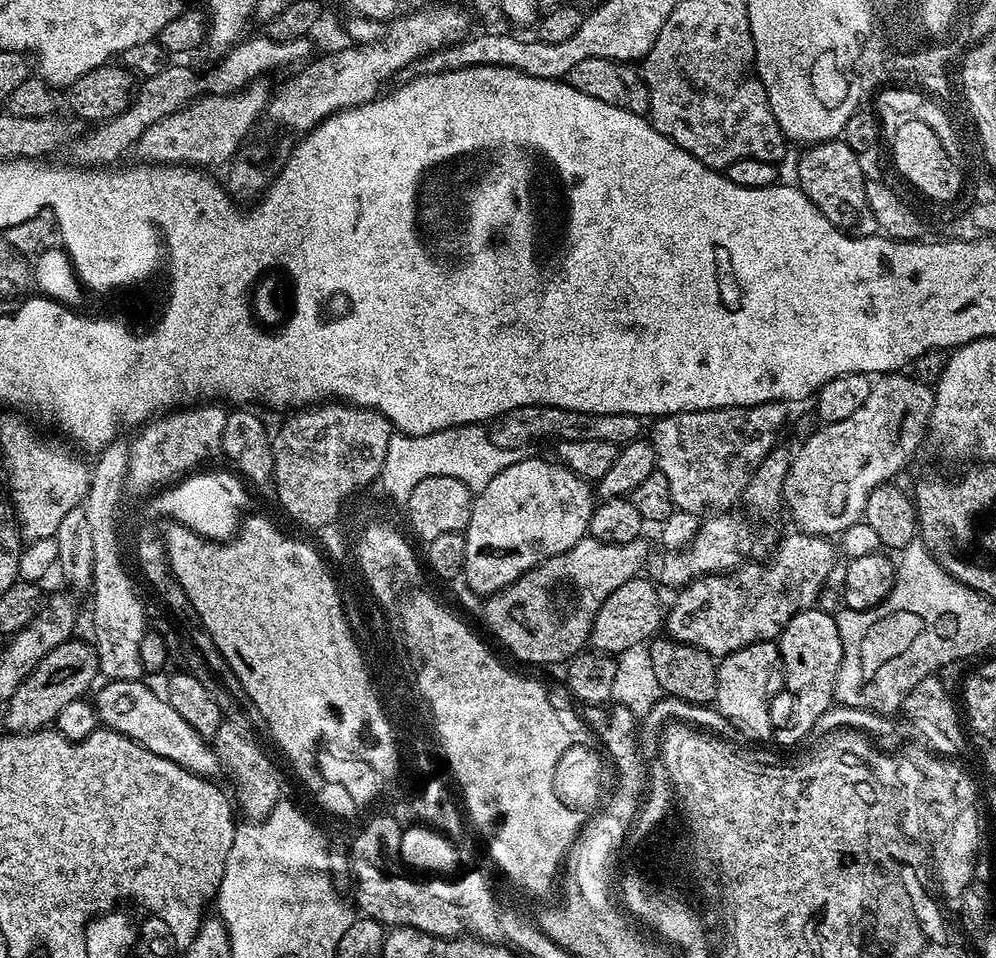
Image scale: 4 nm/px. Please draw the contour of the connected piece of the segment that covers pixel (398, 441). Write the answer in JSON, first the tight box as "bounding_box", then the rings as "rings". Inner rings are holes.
{"bounding_box":[378,424,525,498],"rings":[[[463,424],[457,428],[447,428],[446,430],[438,430],[421,436],[393,434],[386,446],[386,462],[380,471],[378,484],[382,492],[382,487],[384,487],[386,495],[406,498],[412,493],[414,486],[418,486],[418,482],[422,482],[422,478],[445,476],[446,478],[467,480],[468,489],[473,494],[479,494],[483,488],[490,486],[493,478],[498,478],[498,474],[502,474],[502,470],[506,470],[506,466],[514,466],[514,462],[525,459],[525,456],[525,449],[522,448],[502,450],[502,446],[494,446],[494,442],[490,442],[488,437],[487,427],[478,424]]]}

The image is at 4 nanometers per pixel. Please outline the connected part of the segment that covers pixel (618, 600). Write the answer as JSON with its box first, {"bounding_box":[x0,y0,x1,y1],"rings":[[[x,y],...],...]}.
{"bounding_box":[590,574,662,654],"rings":[[[641,574],[630,578],[626,582],[622,582],[622,586],[618,586],[618,590],[614,590],[614,594],[610,594],[610,598],[606,598],[606,602],[602,602],[602,610],[598,610],[598,614],[594,618],[594,626],[590,637],[590,644],[597,653],[600,654],[617,654],[616,652],[628,652],[631,648],[636,648],[640,643],[651,641],[657,635],[656,632],[662,628],[662,608],[660,612],[660,592],[651,579],[646,578],[647,575]]]}

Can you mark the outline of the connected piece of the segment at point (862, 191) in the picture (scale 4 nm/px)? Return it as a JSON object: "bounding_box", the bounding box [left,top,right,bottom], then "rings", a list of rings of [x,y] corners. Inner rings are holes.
{"bounding_box":[796,138,870,230],"rings":[[[843,138],[824,140],[803,149],[800,161],[796,164],[796,176],[800,191],[805,192],[810,202],[822,210],[825,218],[835,228],[841,230],[860,230],[864,223],[869,223],[870,213],[866,202],[866,173],[860,165],[861,157]],[[856,228],[856,229],[852,229]]]}

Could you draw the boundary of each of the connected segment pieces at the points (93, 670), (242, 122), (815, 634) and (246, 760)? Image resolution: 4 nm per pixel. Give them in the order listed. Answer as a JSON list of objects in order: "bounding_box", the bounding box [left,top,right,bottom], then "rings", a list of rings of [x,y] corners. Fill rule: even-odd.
[{"bounding_box":[4,638,100,733],"rings":[[[69,638],[54,646],[38,662],[38,666],[14,690],[6,702],[4,724],[9,733],[35,732],[47,728],[55,721],[58,710],[63,710],[68,703],[81,699],[88,687],[91,689],[100,676],[100,663],[95,643]]]},{"bounding_box":[134,78,270,166],"rings":[[[261,78],[232,93],[203,95],[168,117],[154,122],[134,145],[135,159],[153,164],[182,164],[185,166],[227,165],[240,145],[249,139],[248,131],[259,116],[265,115],[270,99],[267,79]]]},{"bounding_box":[778,606,842,733],"rings":[[[820,606],[795,612],[790,618],[790,622],[784,624],[778,637],[778,643],[780,657],[784,663],[784,688],[796,699],[796,713],[792,716],[792,728],[796,732],[811,733],[819,716],[833,707],[836,695],[836,679],[838,678],[838,670],[842,666],[842,638],[838,634],[836,617],[831,611],[829,613],[823,612]]]},{"bounding_box":[214,722,281,821],"rings":[[[231,722],[220,725],[218,734],[214,738],[216,757],[220,759],[223,775],[232,779],[231,791],[234,793],[234,804],[237,809],[245,812],[249,821],[265,820],[274,810],[276,804],[281,803],[280,772],[276,764],[243,732],[235,728]],[[236,791],[236,796],[235,792]]]}]

